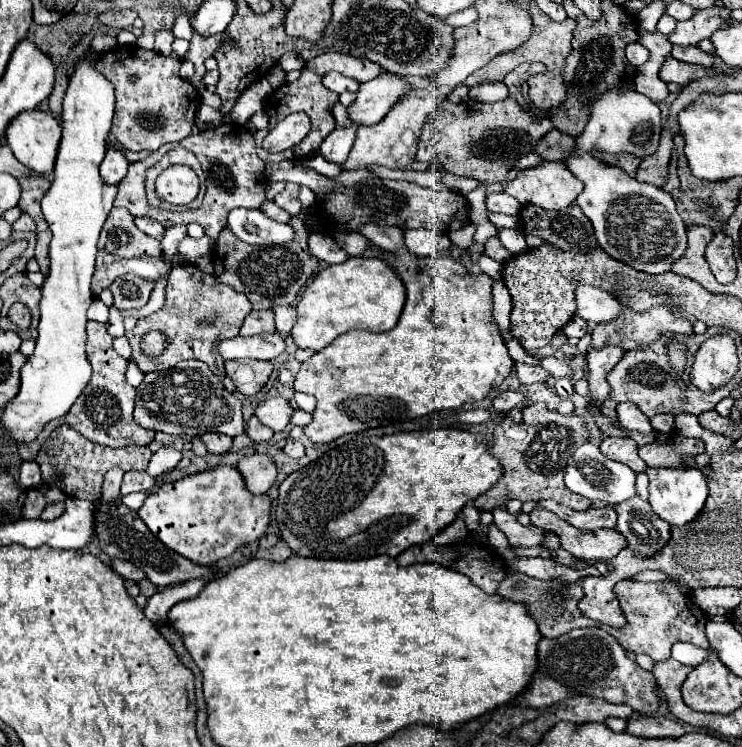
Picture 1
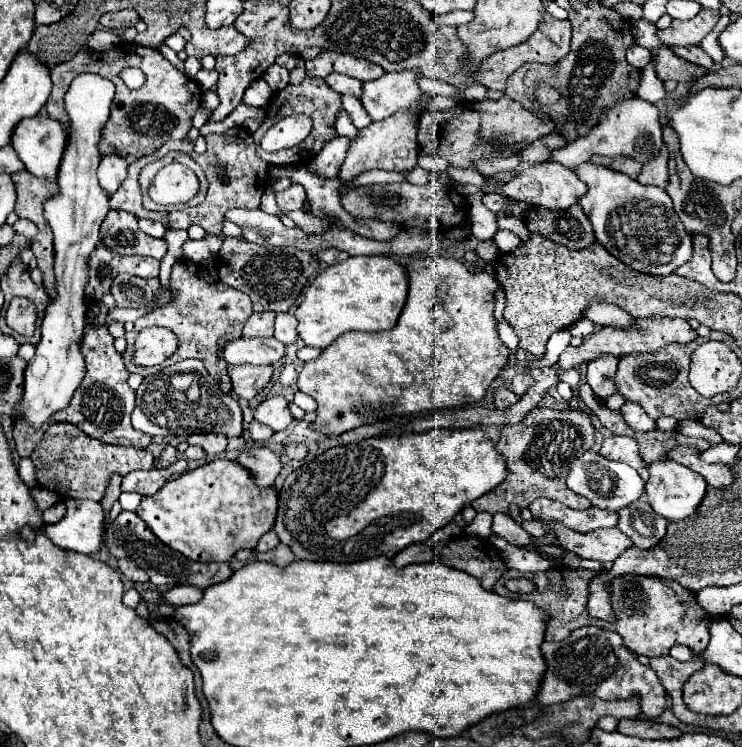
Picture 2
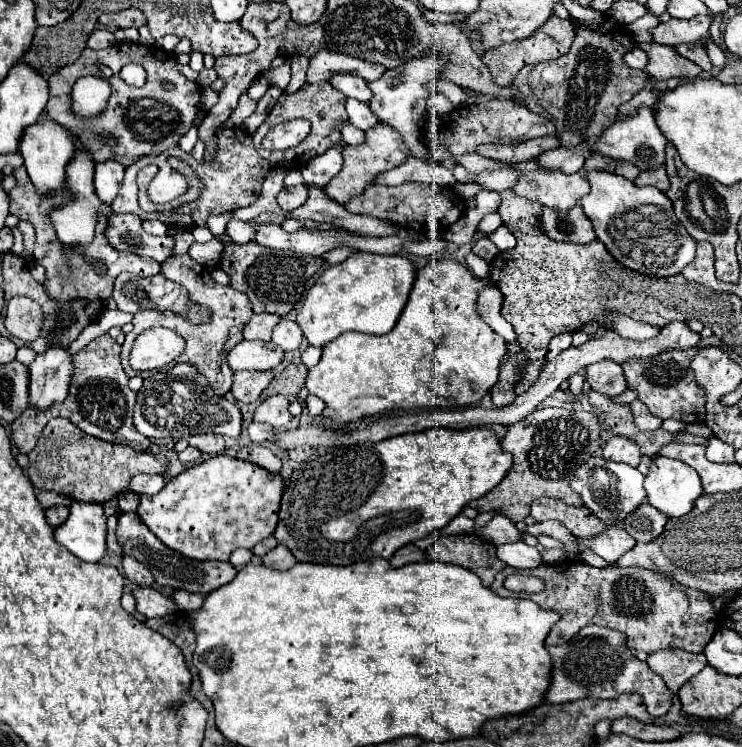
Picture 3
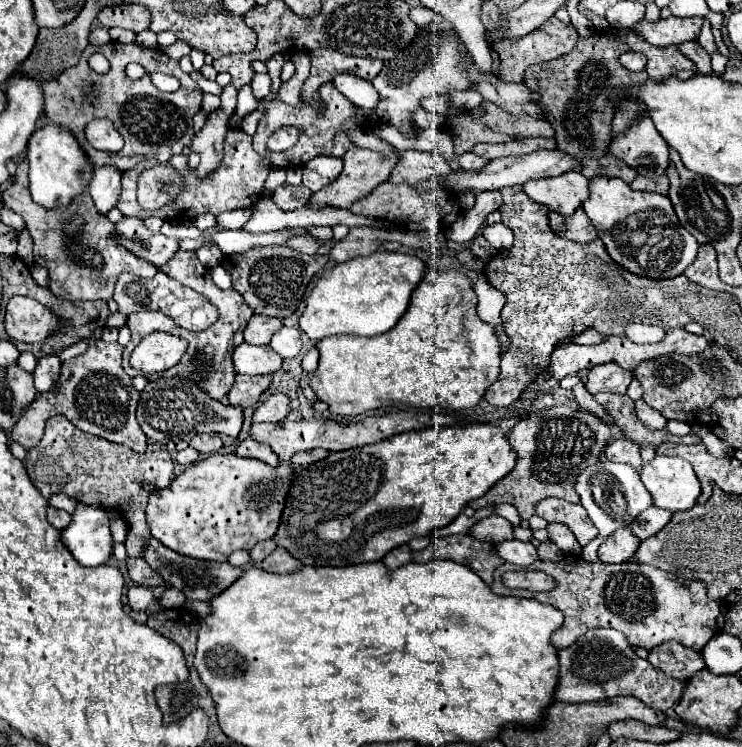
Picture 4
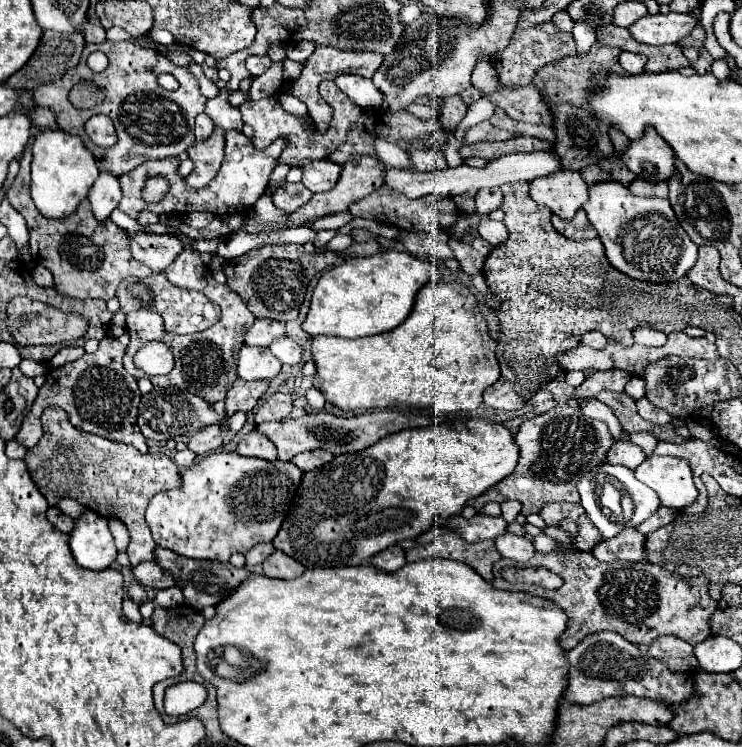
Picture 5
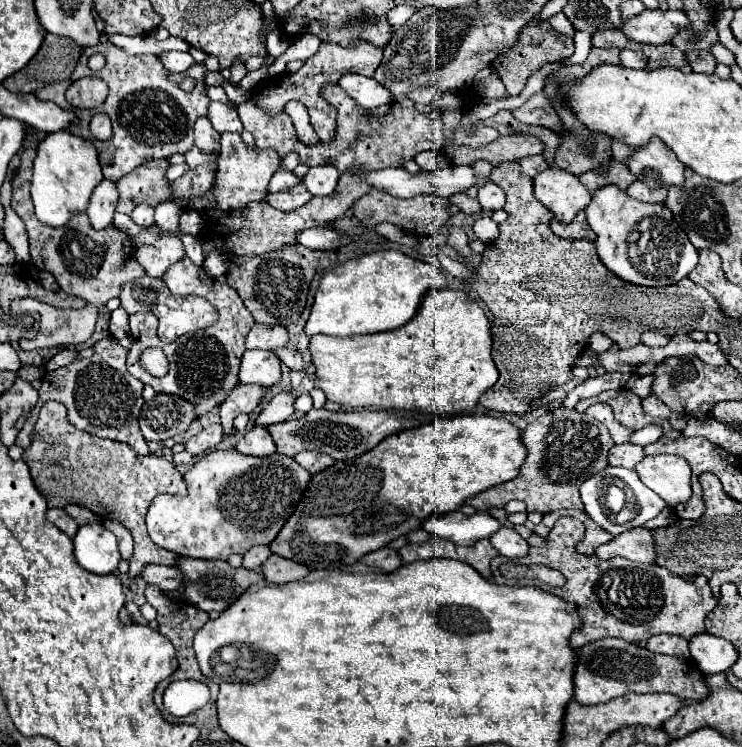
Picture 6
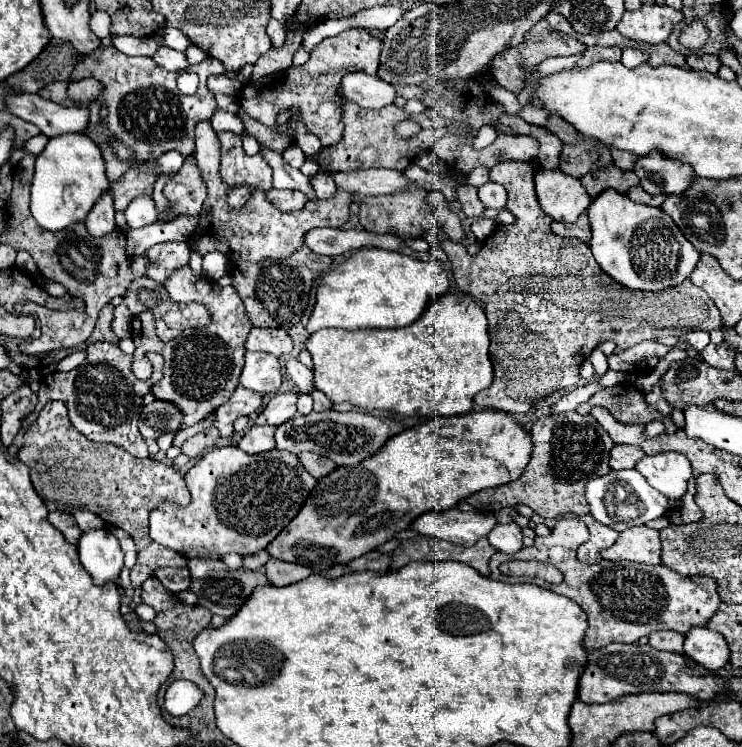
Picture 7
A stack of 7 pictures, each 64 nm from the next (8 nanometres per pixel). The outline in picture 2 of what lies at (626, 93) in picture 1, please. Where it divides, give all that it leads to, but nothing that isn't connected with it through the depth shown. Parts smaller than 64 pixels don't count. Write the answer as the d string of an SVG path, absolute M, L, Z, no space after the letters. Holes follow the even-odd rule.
M634 96L630 100L622 100L622 102L616 102L614 106L610 106L598 120L598 126L594 126L588 136L578 138L578 142L570 142L564 148L554 150L554 154L550 154L548 160L554 160L570 170L576 170L580 164L588 162L590 156L594 156L594 154L602 154L602 156L610 156L610 158L626 156L640 164L646 164L660 154L662 144L664 142L662 142L662 126L660 126L658 108Z

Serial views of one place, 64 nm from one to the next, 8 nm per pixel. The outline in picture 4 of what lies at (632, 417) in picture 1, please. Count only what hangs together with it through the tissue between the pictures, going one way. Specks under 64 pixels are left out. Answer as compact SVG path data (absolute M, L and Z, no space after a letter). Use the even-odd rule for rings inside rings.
M642 398L636 400L636 414L638 414L640 422L646 424L646 426L650 426L650 428L664 428L666 422L668 422L660 412L656 412L654 408L650 408Z

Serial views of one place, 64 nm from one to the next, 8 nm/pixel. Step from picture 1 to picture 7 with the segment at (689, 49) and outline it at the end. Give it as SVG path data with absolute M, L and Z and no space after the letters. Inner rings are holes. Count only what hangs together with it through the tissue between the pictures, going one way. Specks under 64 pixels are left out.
M692 54L692 56L686 58L686 62L692 70L706 70L706 72L712 72L712 74L716 74L718 68L722 66L720 58L712 56L712 54Z

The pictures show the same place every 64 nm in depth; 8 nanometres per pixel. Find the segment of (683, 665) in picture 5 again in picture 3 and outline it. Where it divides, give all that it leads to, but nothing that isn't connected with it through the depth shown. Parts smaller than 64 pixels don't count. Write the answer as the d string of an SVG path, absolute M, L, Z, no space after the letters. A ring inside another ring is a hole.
M670 648L670 650L656 650L648 656L648 666L664 678L668 688L676 694L678 688L698 674L708 662L704 654L690 654L686 650Z

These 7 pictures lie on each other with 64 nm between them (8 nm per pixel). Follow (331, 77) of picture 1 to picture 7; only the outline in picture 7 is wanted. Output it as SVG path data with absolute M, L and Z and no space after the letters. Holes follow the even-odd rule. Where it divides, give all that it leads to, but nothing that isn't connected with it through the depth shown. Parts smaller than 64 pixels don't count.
M364 72L346 74L342 78L340 92L346 100L356 102L360 108L384 108L396 98L396 92L388 82Z

